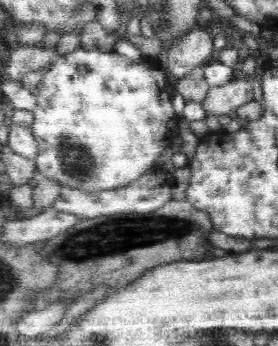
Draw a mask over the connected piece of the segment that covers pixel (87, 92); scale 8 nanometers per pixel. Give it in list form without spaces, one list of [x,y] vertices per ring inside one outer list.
[[[80,48],[68,55],[58,55],[35,89],[37,105],[32,111],[35,121],[30,129],[38,145],[35,157],[38,177],[87,193],[125,187],[139,179],[158,163],[165,147],[179,136],[180,116],[172,106],[175,91],[175,85],[159,67],[131,62],[113,50]]]

